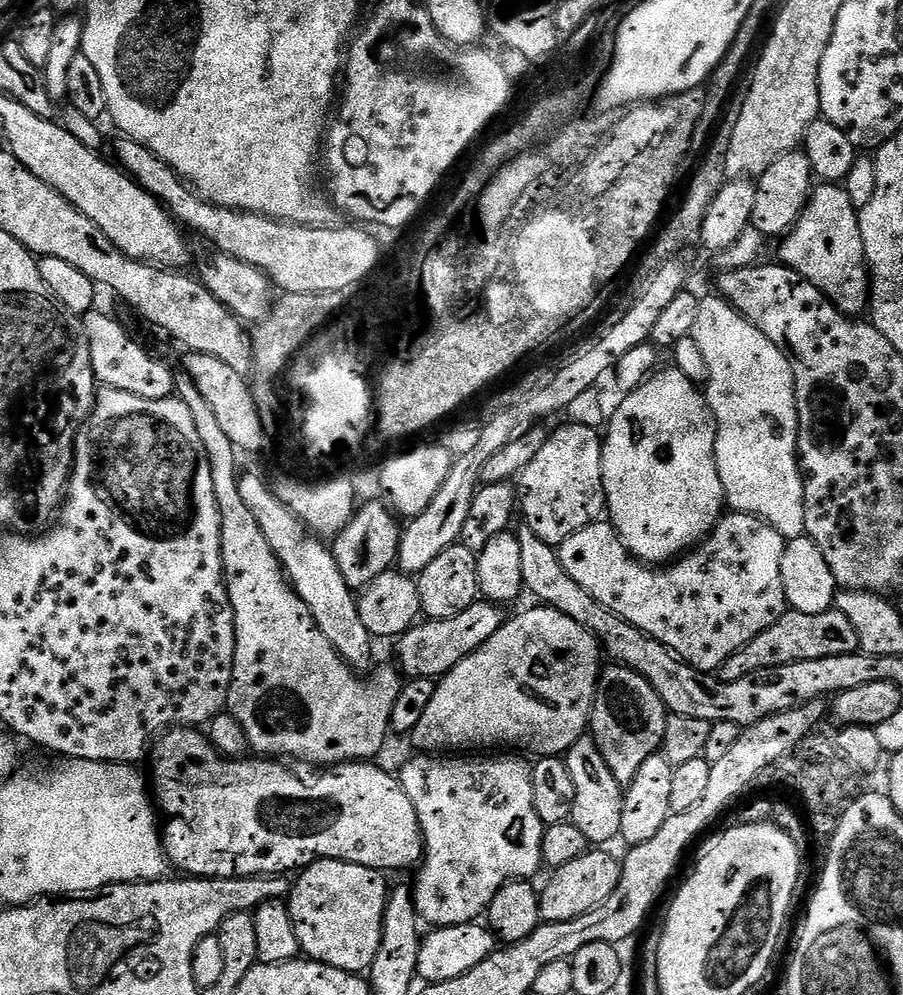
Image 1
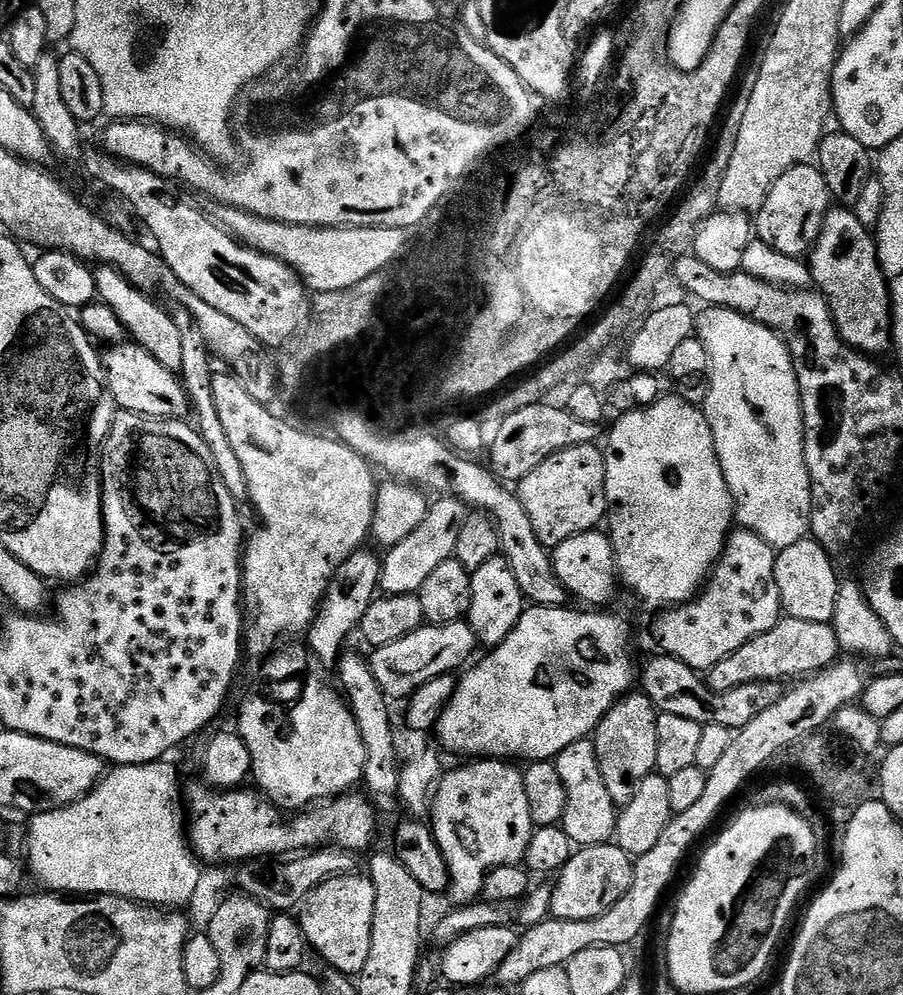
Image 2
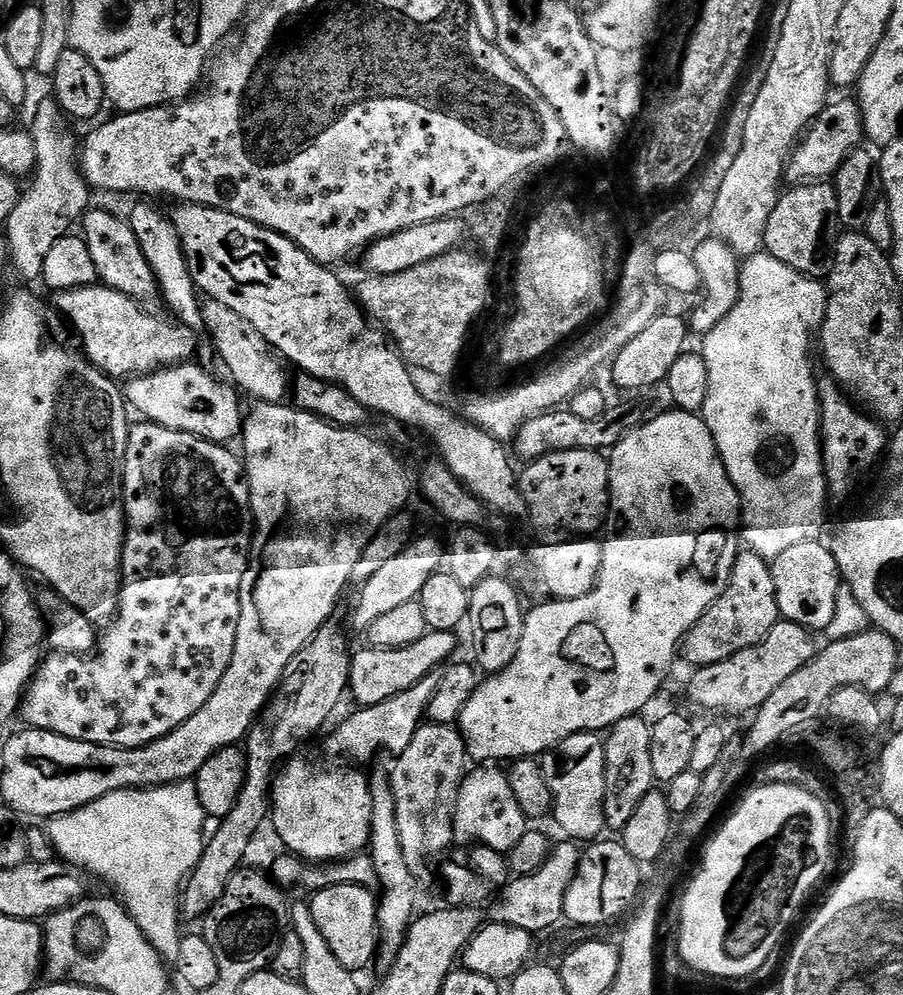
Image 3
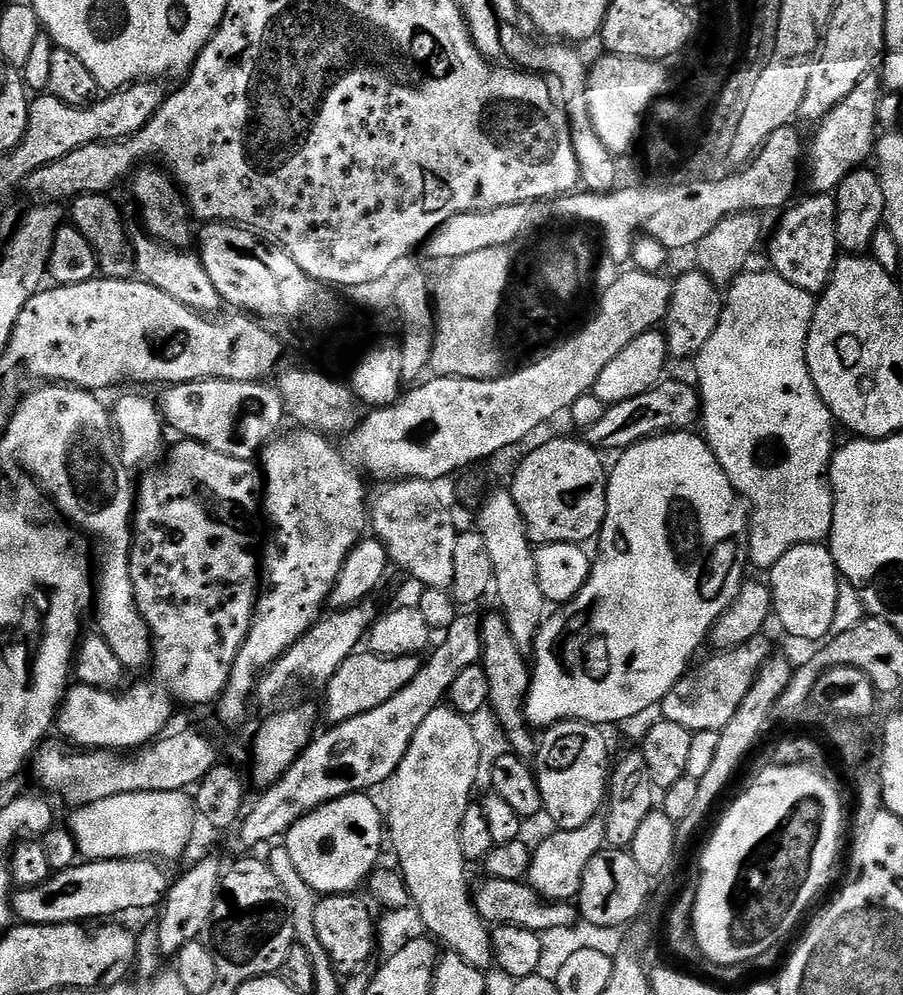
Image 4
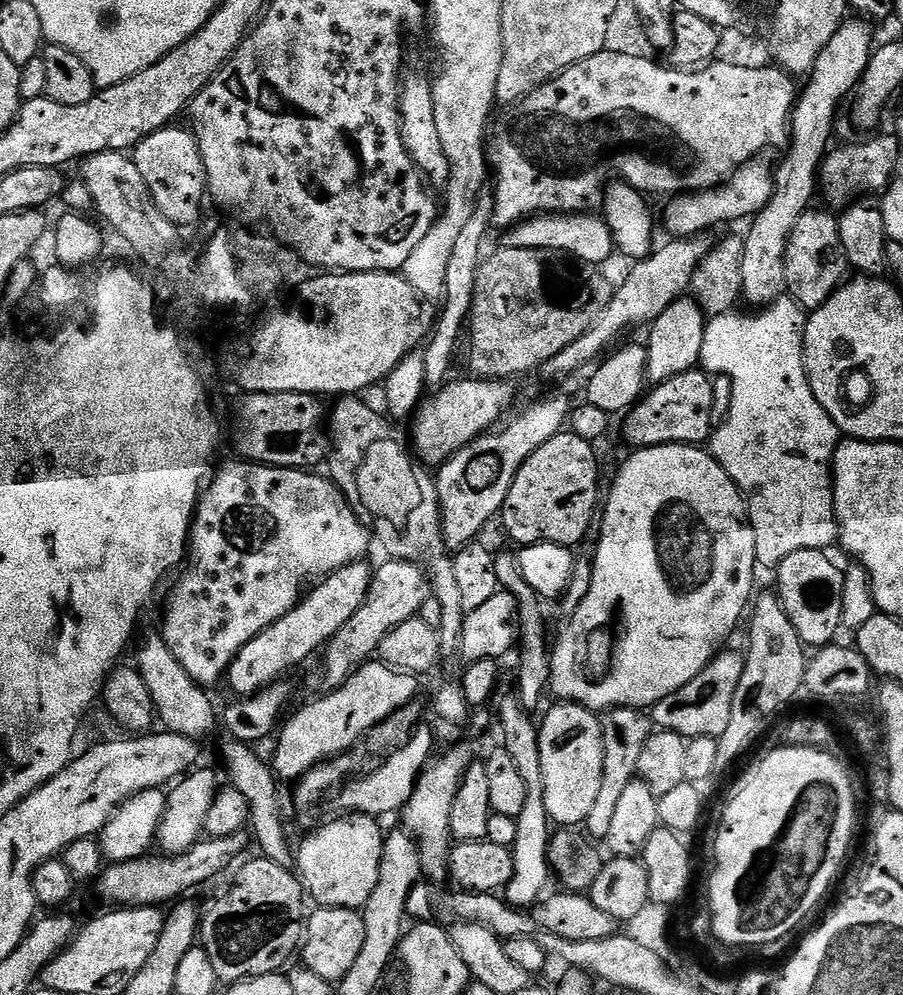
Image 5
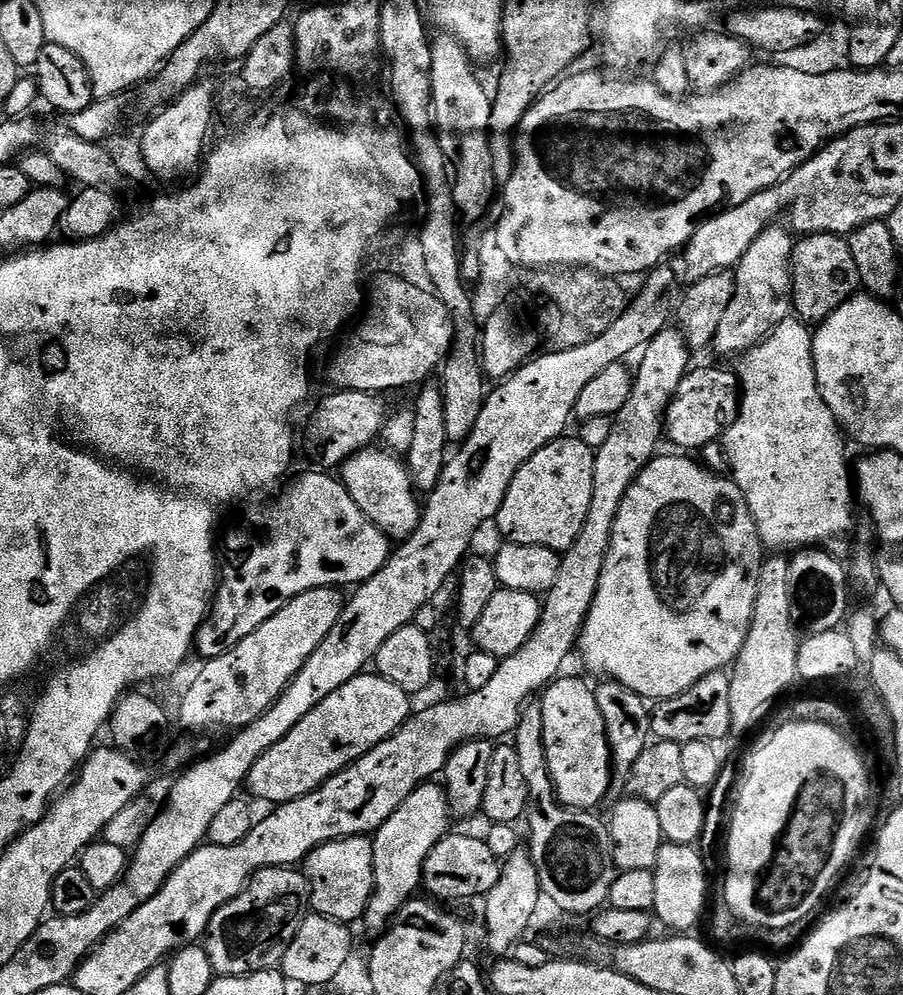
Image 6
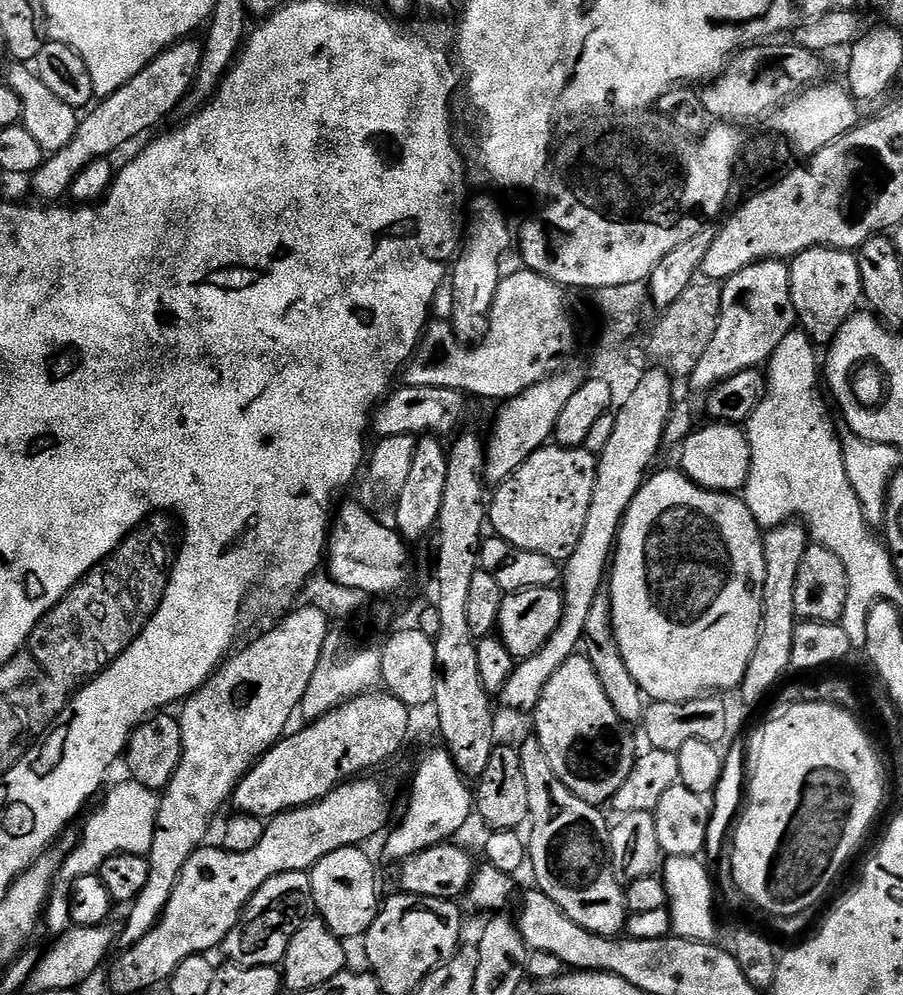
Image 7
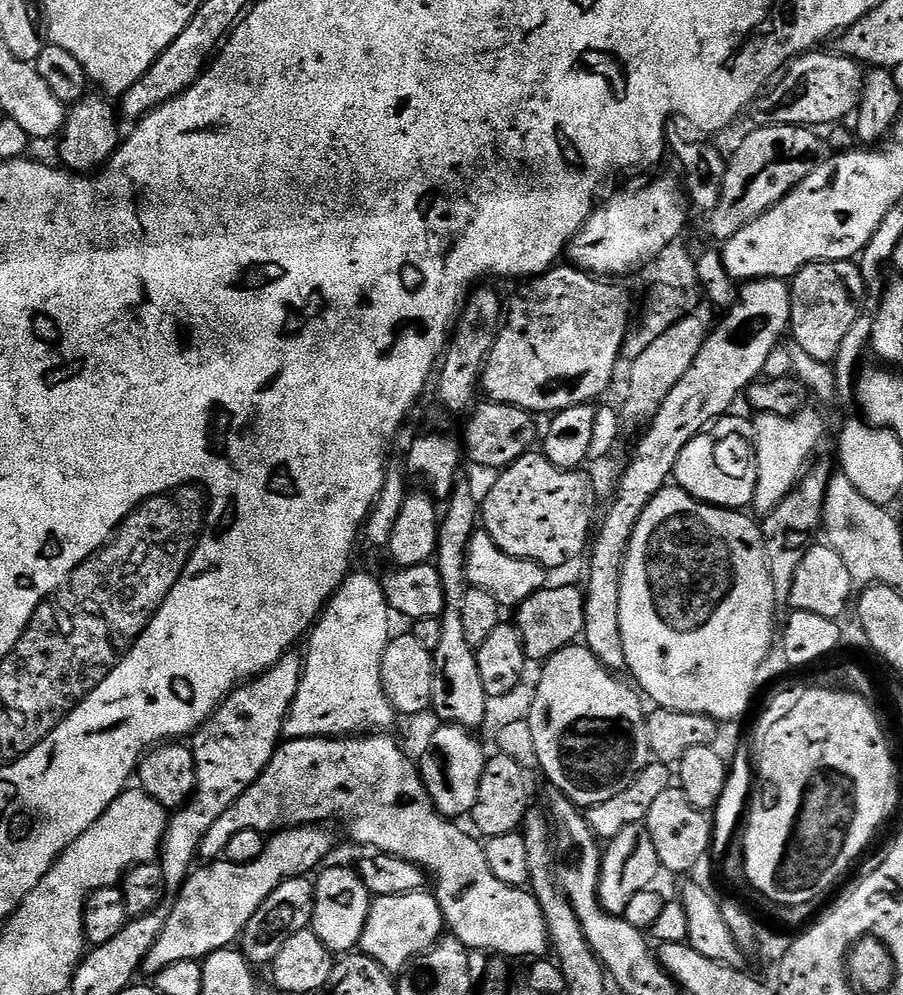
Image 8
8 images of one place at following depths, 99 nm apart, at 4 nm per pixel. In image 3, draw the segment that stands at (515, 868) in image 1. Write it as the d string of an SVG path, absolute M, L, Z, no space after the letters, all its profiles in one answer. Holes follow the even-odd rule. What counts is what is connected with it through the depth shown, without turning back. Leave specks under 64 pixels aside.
M480 766L475 770L469 771L464 777L460 793L458 794L458 802L454 810L454 818L452 819L452 834L457 845L468 844L467 846L479 846L485 844L494 850L505 854L512 851L514 846L518 846L522 834L526 834L530 830L530 822L522 814L522 806L518 806L518 801L514 798L514 790L510 790L510 782L508 781L507 771L501 770L496 766Z

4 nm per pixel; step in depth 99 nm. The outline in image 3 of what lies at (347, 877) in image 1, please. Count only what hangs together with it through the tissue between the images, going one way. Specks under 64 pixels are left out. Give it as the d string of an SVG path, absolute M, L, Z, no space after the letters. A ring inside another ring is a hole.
M330 886L315 893L310 905L314 923L326 943L333 951L335 958L342 962L353 974L359 973L378 954L378 929L376 926L376 905L378 896L373 889L362 886Z

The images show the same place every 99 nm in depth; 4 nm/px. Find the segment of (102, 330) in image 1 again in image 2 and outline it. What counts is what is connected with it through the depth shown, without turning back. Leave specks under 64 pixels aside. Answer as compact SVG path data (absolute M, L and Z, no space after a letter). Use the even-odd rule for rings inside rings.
M128 342L109 348L112 349L108 353L105 351L102 359L108 389L116 399L117 409L143 416L157 416L163 420L179 420L189 415L188 390L177 373L162 366L162 362L158 362L158 358L154 358L154 354L147 352L141 344Z

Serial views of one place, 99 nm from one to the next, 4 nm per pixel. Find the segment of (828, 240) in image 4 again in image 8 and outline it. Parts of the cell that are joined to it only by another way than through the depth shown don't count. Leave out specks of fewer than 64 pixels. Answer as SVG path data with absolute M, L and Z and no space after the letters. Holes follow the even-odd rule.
M823 260L817 264L807 264L797 276L790 280L792 305L790 306L790 336L810 358L818 358L818 362L832 364L838 354L838 346L842 346L842 338L850 331L850 326L862 315L862 301L866 295L864 276L860 273L859 263L850 260Z

